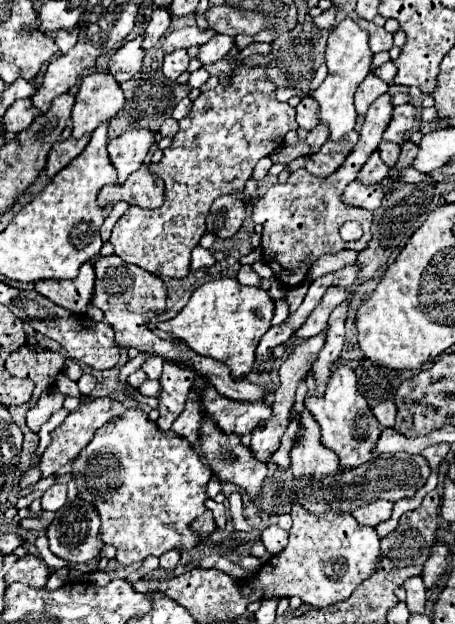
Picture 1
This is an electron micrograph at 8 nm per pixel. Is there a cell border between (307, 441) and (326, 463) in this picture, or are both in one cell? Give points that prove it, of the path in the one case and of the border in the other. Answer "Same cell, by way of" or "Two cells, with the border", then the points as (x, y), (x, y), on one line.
Same cell, by way of (319, 452)

